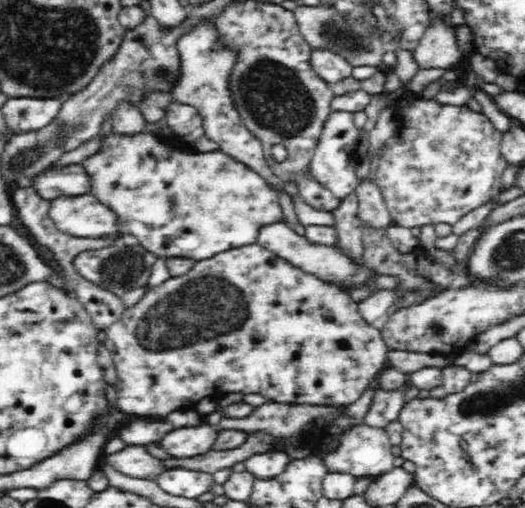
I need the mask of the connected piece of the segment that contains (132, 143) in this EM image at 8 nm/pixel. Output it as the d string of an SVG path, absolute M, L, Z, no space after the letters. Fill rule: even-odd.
M140 133L140 134L126 134L118 138L118 146L114 148L101 149L96 154L90 154L86 159L80 162L80 165L85 166L87 173L91 175L92 186L90 192L100 202L107 204L119 218L119 234L132 234L146 250L154 254L170 257L188 257L194 259L194 262L210 258L212 255L218 254L220 251L228 250L229 247L239 247L247 245L248 243L256 243L258 231L261 226L272 224L273 222L280 222L283 220L282 207L278 201L278 193L276 188L272 187L264 178L257 172L249 169L245 164L238 162L235 158L228 156L220 149L210 152L200 153L175 151L167 148L153 133Z

